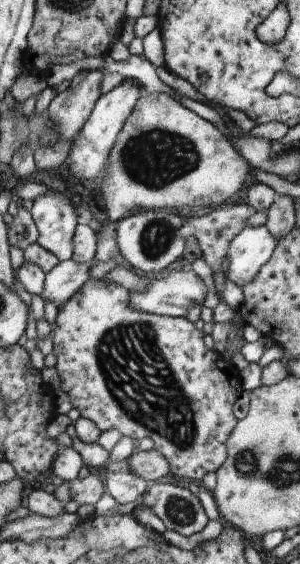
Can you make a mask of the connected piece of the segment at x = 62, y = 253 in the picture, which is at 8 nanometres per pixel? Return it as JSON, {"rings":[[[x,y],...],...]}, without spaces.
{"rings":[[[50,190],[36,198],[30,212],[40,232],[38,244],[56,254],[62,262],[74,260],[74,234],[82,224],[82,212],[76,210],[72,200]]]}

